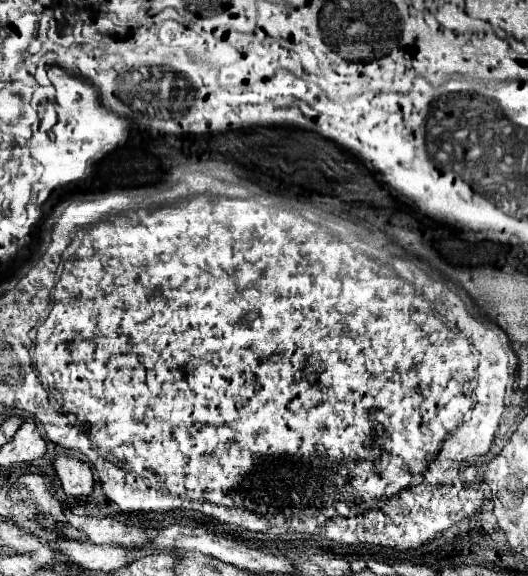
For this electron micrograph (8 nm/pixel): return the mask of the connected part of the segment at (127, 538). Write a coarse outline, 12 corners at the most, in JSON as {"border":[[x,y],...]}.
{"border":[[69,515],[91,543],[143,545],[147,533],[111,517]]}

